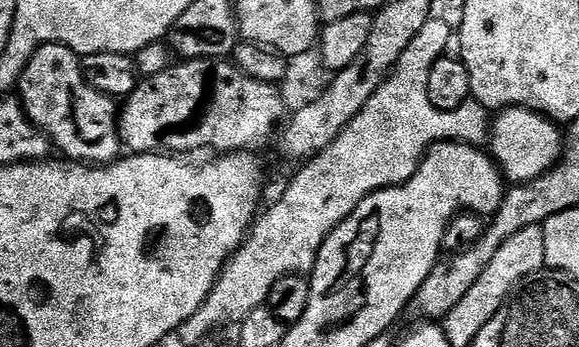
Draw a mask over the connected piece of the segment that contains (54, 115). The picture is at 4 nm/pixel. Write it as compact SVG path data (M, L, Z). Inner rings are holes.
M45 43L37 47L28 61L24 73L18 79L16 88L24 113L31 123L50 140L55 148L63 151L65 158L83 165L105 165L113 163L123 154L122 139L118 135L118 112L115 100L108 95L101 95L88 81L82 72L82 60L72 49L59 43Z

